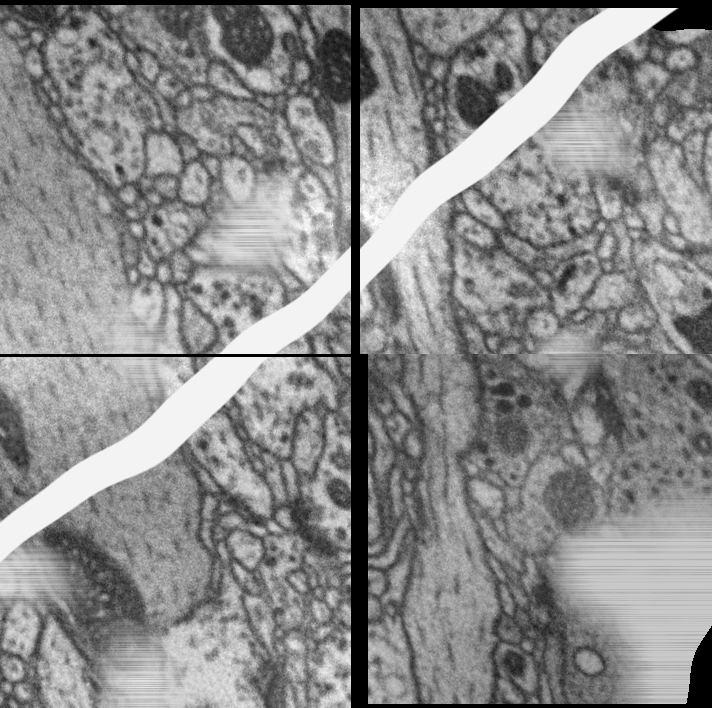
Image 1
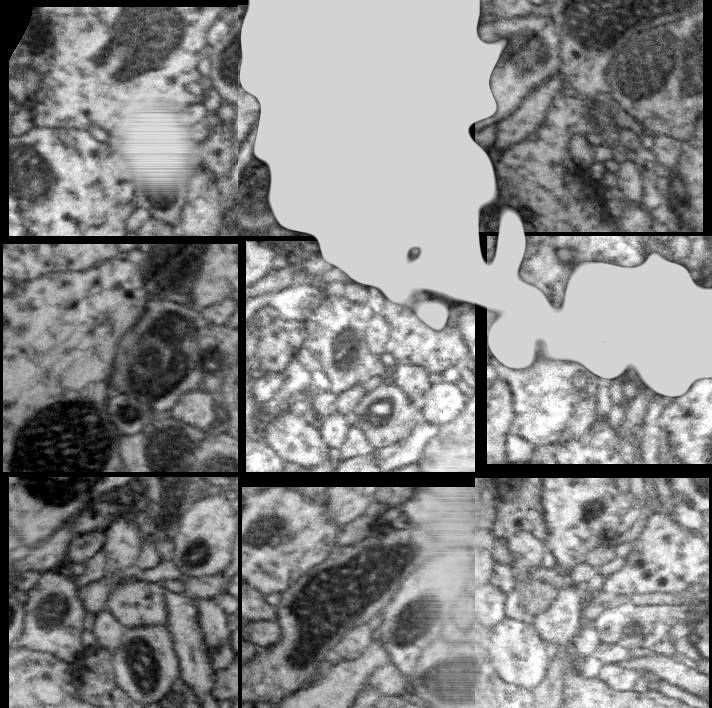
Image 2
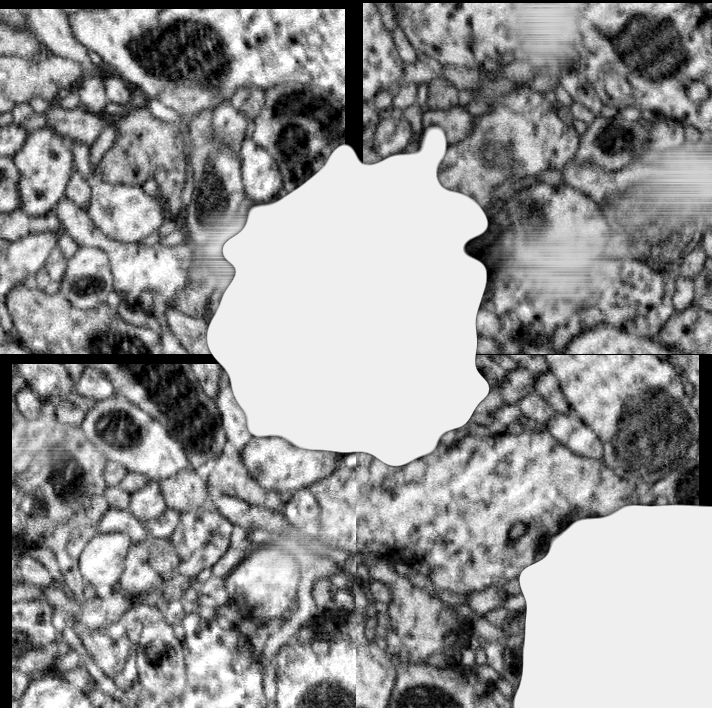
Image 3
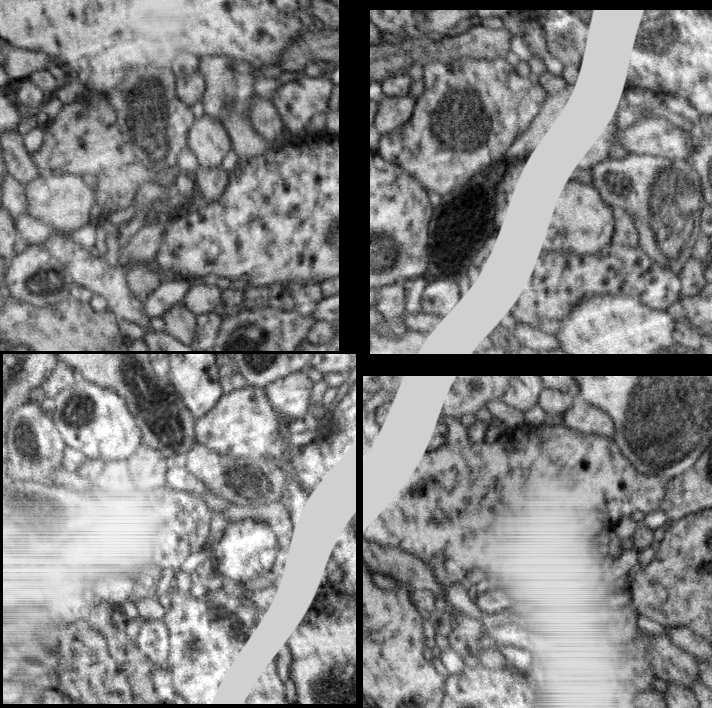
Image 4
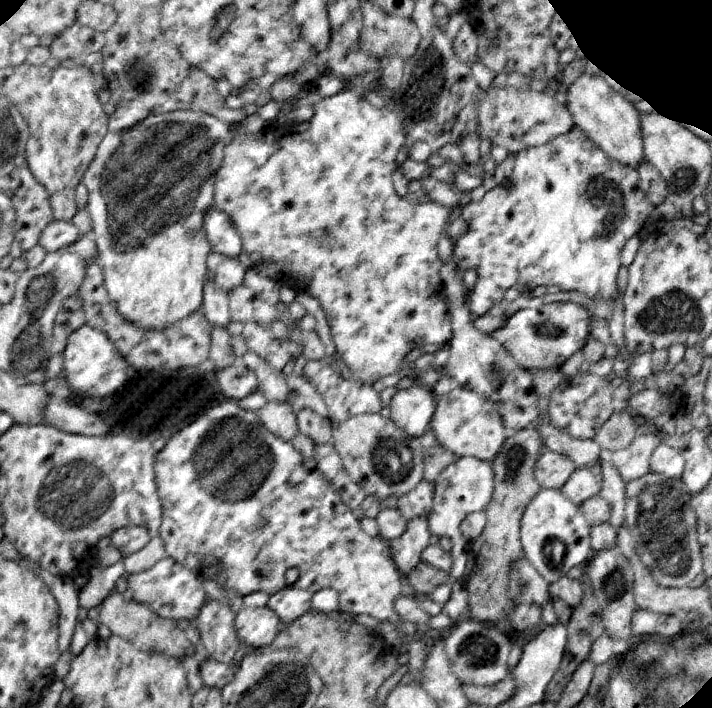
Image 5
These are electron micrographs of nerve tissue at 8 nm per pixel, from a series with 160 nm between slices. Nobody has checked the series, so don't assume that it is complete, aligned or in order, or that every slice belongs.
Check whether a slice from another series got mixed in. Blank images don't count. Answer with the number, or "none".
1

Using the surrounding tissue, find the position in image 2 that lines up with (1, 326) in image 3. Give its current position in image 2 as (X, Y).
(286, 705)

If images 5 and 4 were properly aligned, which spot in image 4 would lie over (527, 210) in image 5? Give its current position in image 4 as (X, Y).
(384, 658)

